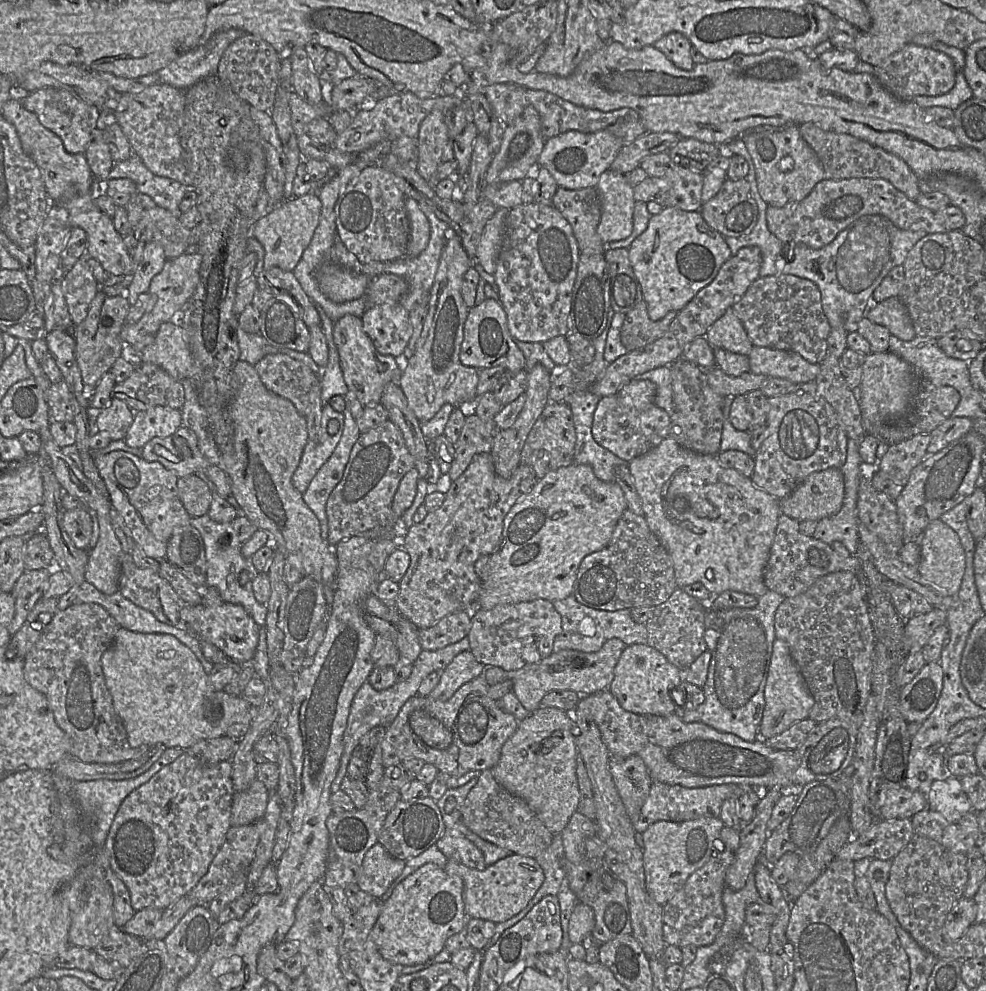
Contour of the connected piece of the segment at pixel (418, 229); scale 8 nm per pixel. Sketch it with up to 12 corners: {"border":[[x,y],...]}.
{"border":[[412,198],[405,199],[410,237],[405,256],[417,257],[430,240],[430,223]]}

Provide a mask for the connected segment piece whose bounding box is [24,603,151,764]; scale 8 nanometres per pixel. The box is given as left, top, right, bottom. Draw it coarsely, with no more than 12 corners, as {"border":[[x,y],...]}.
{"border":[[100,605],[54,614],[25,658],[85,763],[138,759],[101,659],[120,629]]}

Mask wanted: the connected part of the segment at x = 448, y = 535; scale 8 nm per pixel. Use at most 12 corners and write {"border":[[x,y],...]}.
{"border":[[477,454],[403,539],[396,609],[419,629],[472,612],[474,565],[538,482]]}

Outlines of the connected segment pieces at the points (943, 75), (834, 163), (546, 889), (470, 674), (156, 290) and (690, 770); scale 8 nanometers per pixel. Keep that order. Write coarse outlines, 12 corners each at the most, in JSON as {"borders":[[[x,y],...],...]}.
{"borders":[[[909,43],[875,67],[895,97],[939,96],[953,59]],[[812,123],[798,128],[824,179],[884,179],[910,200],[920,180],[898,156]],[[562,833],[535,859],[544,873],[542,885],[523,910],[496,923],[481,951],[496,943],[543,897],[557,895],[565,877]],[[470,650],[441,671],[427,697],[446,701],[462,685],[481,676],[485,666]],[[200,253],[168,259],[150,283],[148,309],[124,324],[130,347],[176,321],[194,293]],[[581,696],[611,757],[653,782],[793,785],[797,750]]]}

